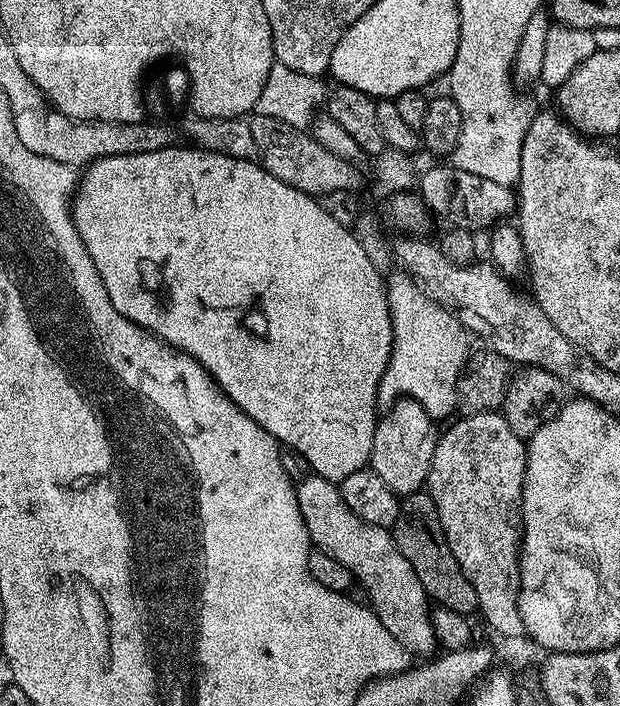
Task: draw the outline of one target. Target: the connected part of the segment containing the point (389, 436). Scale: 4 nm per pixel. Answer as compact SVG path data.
M408 397L397 400L385 412L376 424L368 464L386 486L390 486L397 495L405 496L419 491L427 483L430 462L439 440L438 428L425 408Z

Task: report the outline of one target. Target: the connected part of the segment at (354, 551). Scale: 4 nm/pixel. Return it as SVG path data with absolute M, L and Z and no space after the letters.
M315 474L308 475L301 483L297 483L299 513L302 514L307 528L309 541L319 550L328 552L337 558L351 572L368 572L368 528L373 523L367 523L358 518L346 502L342 500L339 485L335 481L324 479Z

